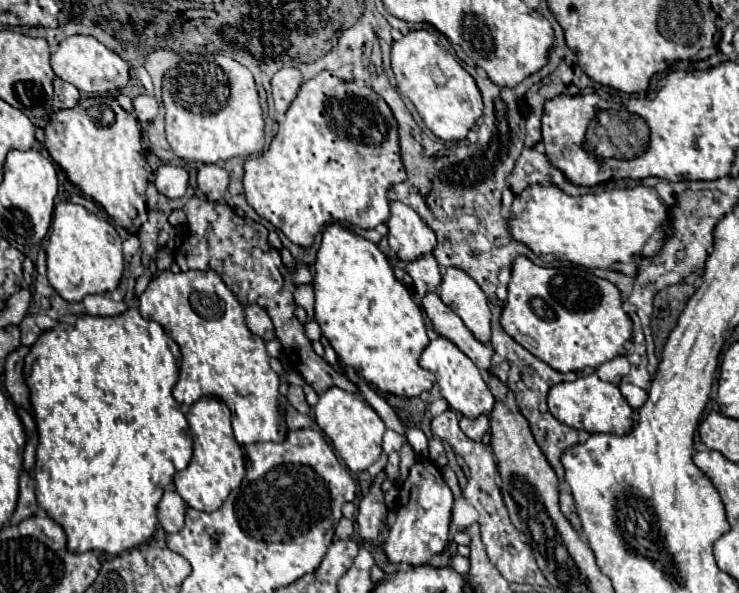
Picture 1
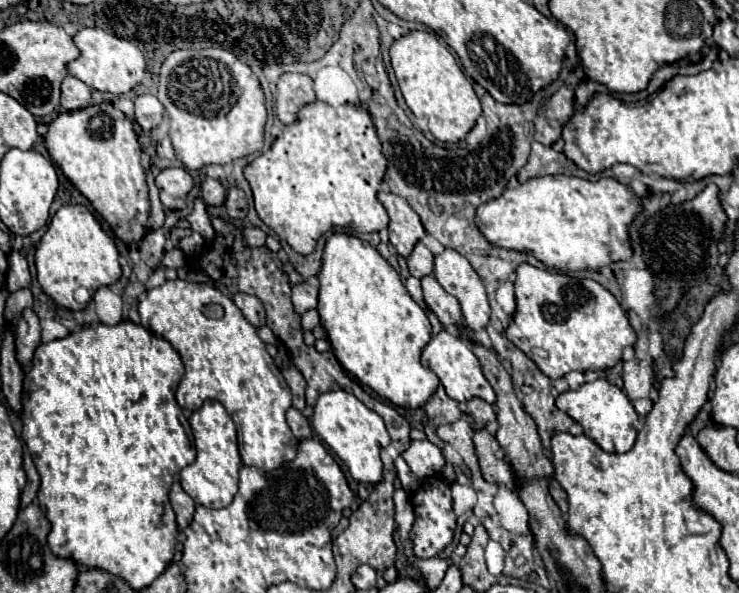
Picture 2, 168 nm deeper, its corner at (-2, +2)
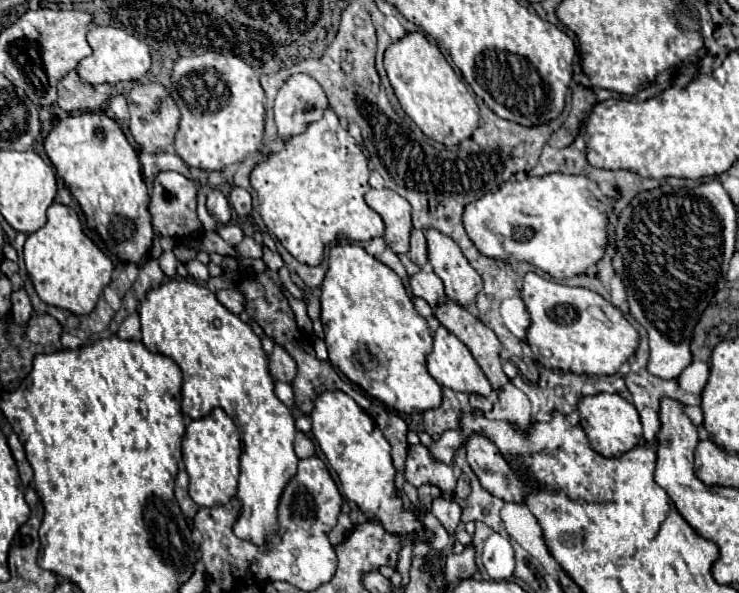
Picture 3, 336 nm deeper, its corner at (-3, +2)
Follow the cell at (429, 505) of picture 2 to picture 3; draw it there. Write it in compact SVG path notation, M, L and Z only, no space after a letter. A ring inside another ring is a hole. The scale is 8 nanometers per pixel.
M435 497L431 503L431 513L439 519L439 523L447 529L449 535L455 533L459 517L461 517L461 509L453 499L445 499L445 497Z

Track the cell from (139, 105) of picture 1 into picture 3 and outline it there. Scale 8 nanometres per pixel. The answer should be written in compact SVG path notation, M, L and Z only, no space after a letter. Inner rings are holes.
M149 83L149 85L139 85L131 89L131 93L127 95L127 103L129 103L129 113L131 113L131 119L129 119L131 135L143 149L161 151L173 143L175 127L179 123L179 109L175 107L175 101L169 97L163 85Z

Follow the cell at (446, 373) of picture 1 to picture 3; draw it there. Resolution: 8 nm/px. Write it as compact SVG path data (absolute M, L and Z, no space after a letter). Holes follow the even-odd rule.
M445 327L433 335L433 351L427 355L427 369L431 377L453 391L479 393L489 397L491 383L469 353L469 349Z

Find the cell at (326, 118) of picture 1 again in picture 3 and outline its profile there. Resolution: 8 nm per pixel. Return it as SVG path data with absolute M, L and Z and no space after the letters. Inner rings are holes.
M329 107L319 121L313 121L307 131L289 137L281 151L267 155L265 161L257 163L251 171L251 187L257 191L259 215L267 229L283 243L283 247L299 261L307 265L319 265L323 259L325 245L345 237L349 241L369 241L381 237L385 231L383 219L365 203L369 187L369 159L349 131L341 125L337 113Z

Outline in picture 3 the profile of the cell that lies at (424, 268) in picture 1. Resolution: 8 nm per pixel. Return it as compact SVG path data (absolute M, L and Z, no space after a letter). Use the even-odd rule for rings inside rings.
M413 231L411 233L411 251L409 251L409 259L419 265L425 267L427 265L427 239L423 235L423 231Z

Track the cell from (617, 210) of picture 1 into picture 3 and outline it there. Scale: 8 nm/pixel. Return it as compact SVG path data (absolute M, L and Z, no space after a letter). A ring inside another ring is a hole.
M551 173L543 177L527 177L517 187L503 187L497 193L487 193L483 199L469 203L463 213L463 227L473 239L477 249L495 259L517 259L527 261L555 279L567 279L585 273L587 267L595 265L605 255L607 247L607 213L609 201L601 193L599 185L585 175L563 175Z

